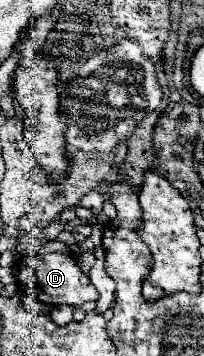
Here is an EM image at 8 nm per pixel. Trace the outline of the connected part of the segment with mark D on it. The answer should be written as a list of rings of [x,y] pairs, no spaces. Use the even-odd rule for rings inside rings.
[[[49,253],[47,257],[33,255],[18,268],[19,289],[47,305],[83,305],[85,301],[95,301],[99,297],[91,279],[79,269],[77,259],[69,253]]]

